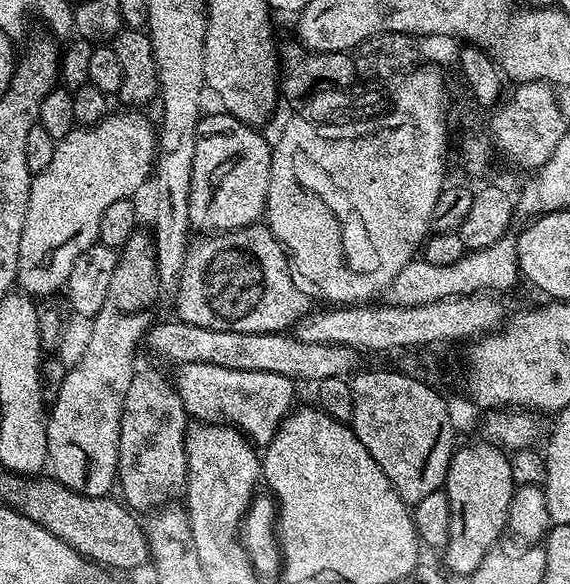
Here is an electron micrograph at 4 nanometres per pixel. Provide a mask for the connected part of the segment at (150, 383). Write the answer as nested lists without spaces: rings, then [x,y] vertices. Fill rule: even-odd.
[[[154,369],[135,372],[121,419],[118,463],[121,496],[131,510],[149,512],[183,494],[187,479],[187,428],[188,414],[173,382]]]

